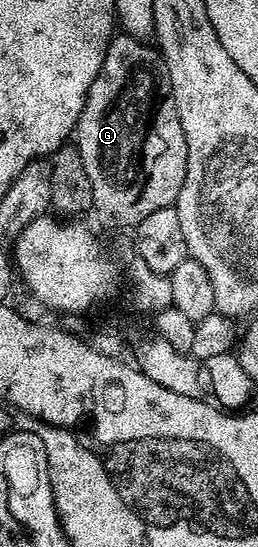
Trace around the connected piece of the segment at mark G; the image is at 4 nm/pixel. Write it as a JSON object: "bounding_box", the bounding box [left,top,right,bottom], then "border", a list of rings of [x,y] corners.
{"bounding_box":[74,34,186,228],"border":[[[113,34],[94,85],[90,85],[82,113],[76,122],[74,144],[80,151],[93,190],[92,207],[116,227],[135,228],[150,213],[175,204],[186,177],[186,137],[178,117],[168,70],[159,50],[145,40]]]}

